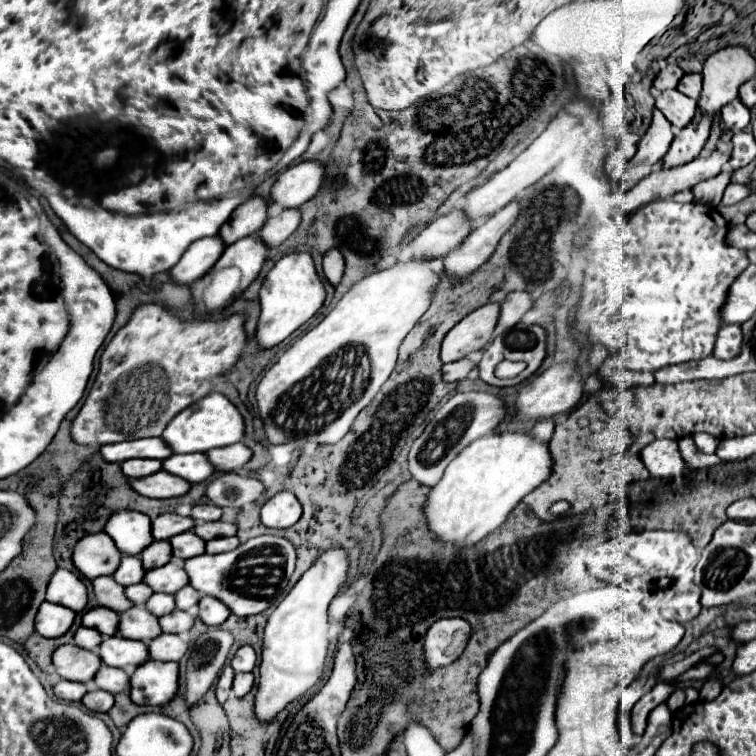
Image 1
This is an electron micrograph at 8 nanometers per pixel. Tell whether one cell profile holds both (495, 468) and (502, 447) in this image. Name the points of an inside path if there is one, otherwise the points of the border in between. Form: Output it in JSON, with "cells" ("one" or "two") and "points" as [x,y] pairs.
{"cells":"one","points":[[496,468]]}

